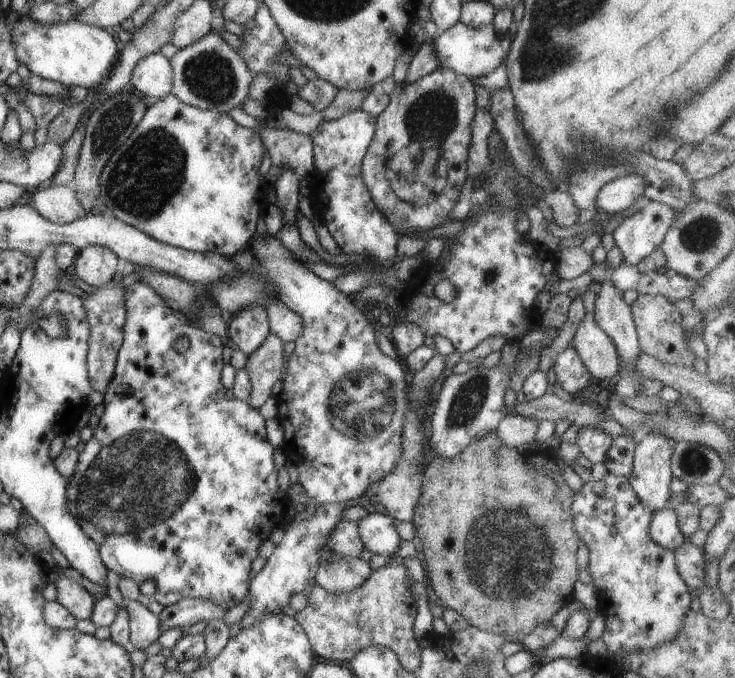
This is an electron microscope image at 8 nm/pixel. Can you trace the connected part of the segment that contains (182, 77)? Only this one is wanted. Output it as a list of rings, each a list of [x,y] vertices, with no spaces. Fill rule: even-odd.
[[[210,31],[200,40],[177,50],[170,62],[175,76],[173,93],[184,104],[204,110],[228,113],[249,98],[248,90],[255,76],[252,76],[241,53],[234,50],[215,32]]]

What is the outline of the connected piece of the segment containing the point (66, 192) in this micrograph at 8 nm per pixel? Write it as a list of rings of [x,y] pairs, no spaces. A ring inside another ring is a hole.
[[[50,183],[31,190],[29,204],[42,218],[54,224],[72,224],[88,216],[73,185],[52,186]]]

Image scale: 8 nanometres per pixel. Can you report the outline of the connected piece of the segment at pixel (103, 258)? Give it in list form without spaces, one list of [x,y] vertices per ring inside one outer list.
[[[88,246],[79,251],[74,263],[74,273],[83,282],[101,287],[112,282],[118,259],[118,255],[110,248]]]

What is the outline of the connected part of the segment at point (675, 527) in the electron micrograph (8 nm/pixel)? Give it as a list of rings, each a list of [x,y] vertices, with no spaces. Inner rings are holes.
[[[673,508],[656,510],[651,516],[649,530],[652,540],[666,550],[676,550],[687,540],[680,530],[678,516]]]

